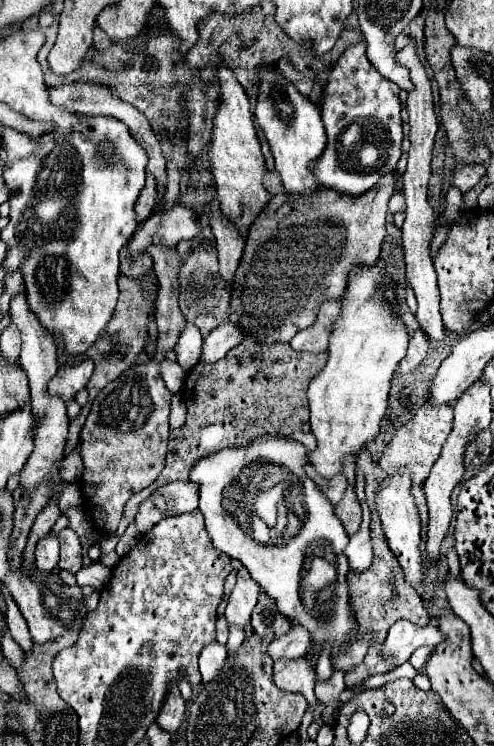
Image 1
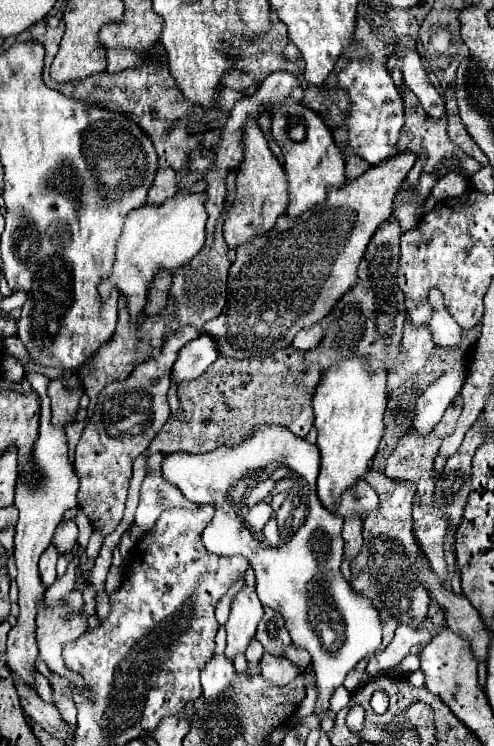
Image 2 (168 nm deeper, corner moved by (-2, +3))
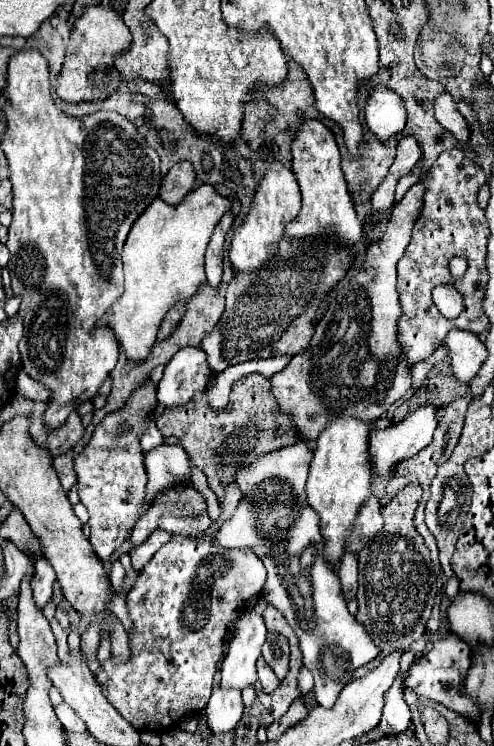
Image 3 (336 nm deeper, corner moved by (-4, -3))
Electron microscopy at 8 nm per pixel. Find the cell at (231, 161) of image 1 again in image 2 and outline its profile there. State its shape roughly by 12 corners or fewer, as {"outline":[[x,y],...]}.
{"outline":[[248,121],[230,249],[268,233],[290,203],[284,167]]}

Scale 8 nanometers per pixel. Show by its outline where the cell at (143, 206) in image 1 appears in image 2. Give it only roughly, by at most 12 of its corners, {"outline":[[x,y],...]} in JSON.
{"outline":[[158,169],[148,205],[162,205],[178,193],[174,169]]}

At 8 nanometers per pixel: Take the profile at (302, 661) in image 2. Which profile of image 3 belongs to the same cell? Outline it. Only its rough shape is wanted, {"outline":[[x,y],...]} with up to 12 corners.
{"outline":[[302,667],[298,673],[298,687],[306,693],[314,685],[312,671]]}

